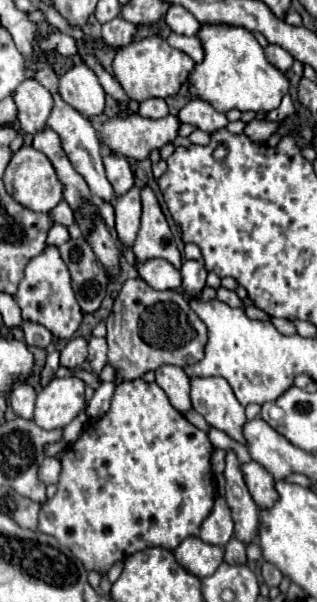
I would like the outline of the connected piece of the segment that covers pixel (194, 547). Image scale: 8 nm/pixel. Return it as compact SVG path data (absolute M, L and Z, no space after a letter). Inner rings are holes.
M188 538L174 550L176 560L198 578L208 578L224 562L224 550L220 546L204 544L200 538Z

